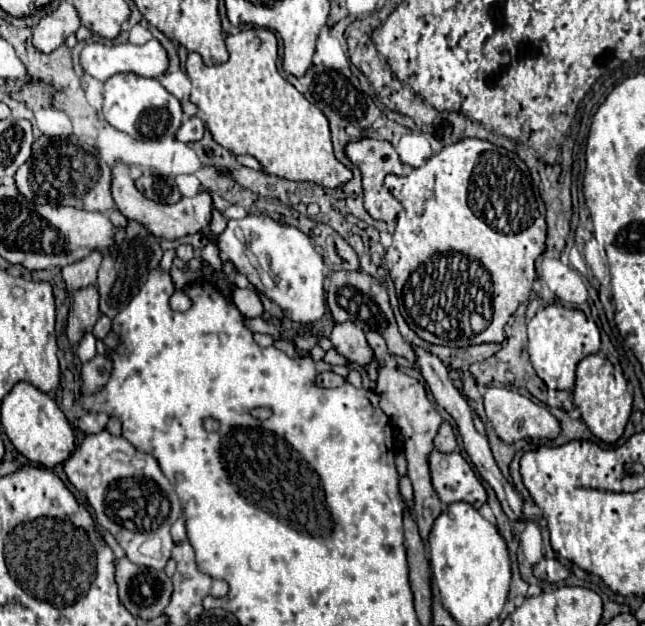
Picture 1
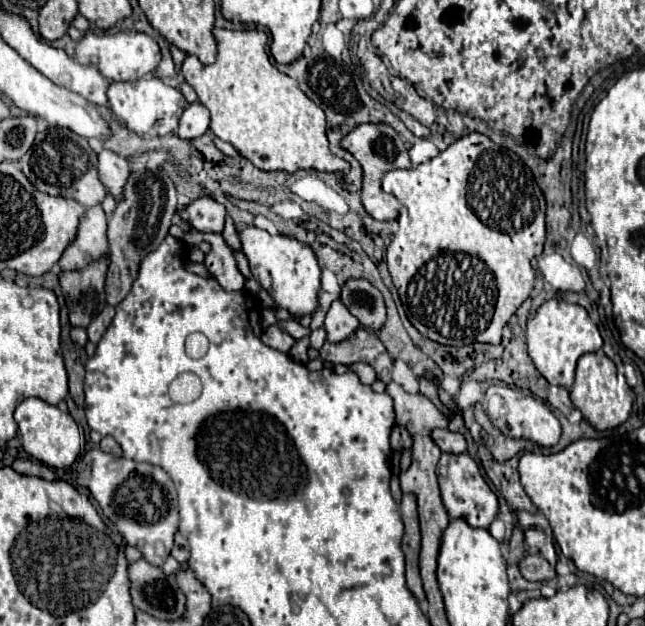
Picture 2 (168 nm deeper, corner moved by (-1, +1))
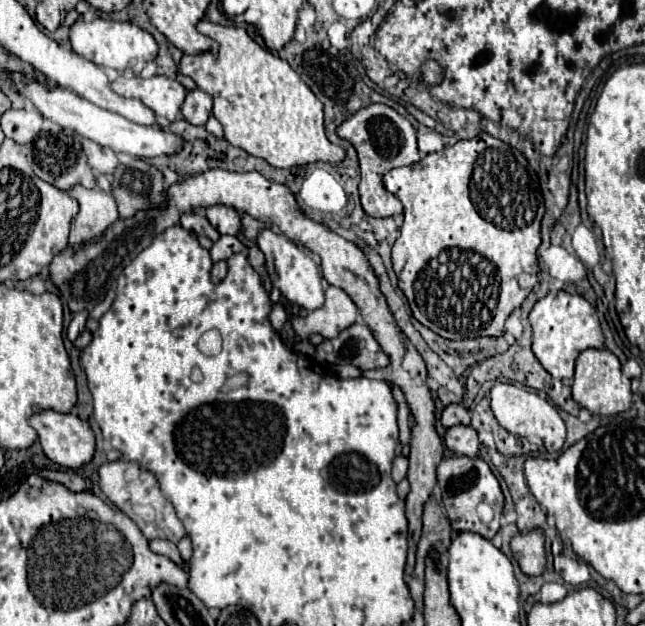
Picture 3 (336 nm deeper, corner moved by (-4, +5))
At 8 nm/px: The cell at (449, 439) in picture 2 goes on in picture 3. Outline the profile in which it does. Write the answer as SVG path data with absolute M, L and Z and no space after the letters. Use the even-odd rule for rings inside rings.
M456 425L450 427L444 435L444 445L464 457L478 457L478 433L468 425Z

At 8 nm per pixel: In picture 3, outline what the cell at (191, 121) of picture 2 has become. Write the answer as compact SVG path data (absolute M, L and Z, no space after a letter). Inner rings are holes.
M192 89L186 93L186 101L182 105L182 115L192 125L204 125L212 113L212 97L202 89Z

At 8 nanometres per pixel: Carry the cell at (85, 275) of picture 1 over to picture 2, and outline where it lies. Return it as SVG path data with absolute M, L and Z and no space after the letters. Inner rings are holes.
M91 207L79 223L79 231L75 241L63 253L59 267L61 271L77 271L87 267L89 263L99 261L107 253L107 217L103 209Z

